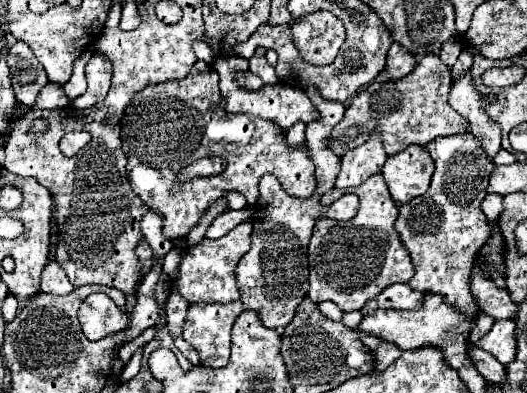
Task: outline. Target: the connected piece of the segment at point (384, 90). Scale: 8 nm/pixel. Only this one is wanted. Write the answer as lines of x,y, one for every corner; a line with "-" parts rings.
431,54
421,58
417,68
399,80
369,84
351,100
343,120
333,128
331,150
337,156
343,156
347,150
365,144
365,140
369,140
373,134
373,128
379,128
384,149
389,156
405,150
409,144
427,146
439,136
465,134
469,122
449,106
449,90
449,68

